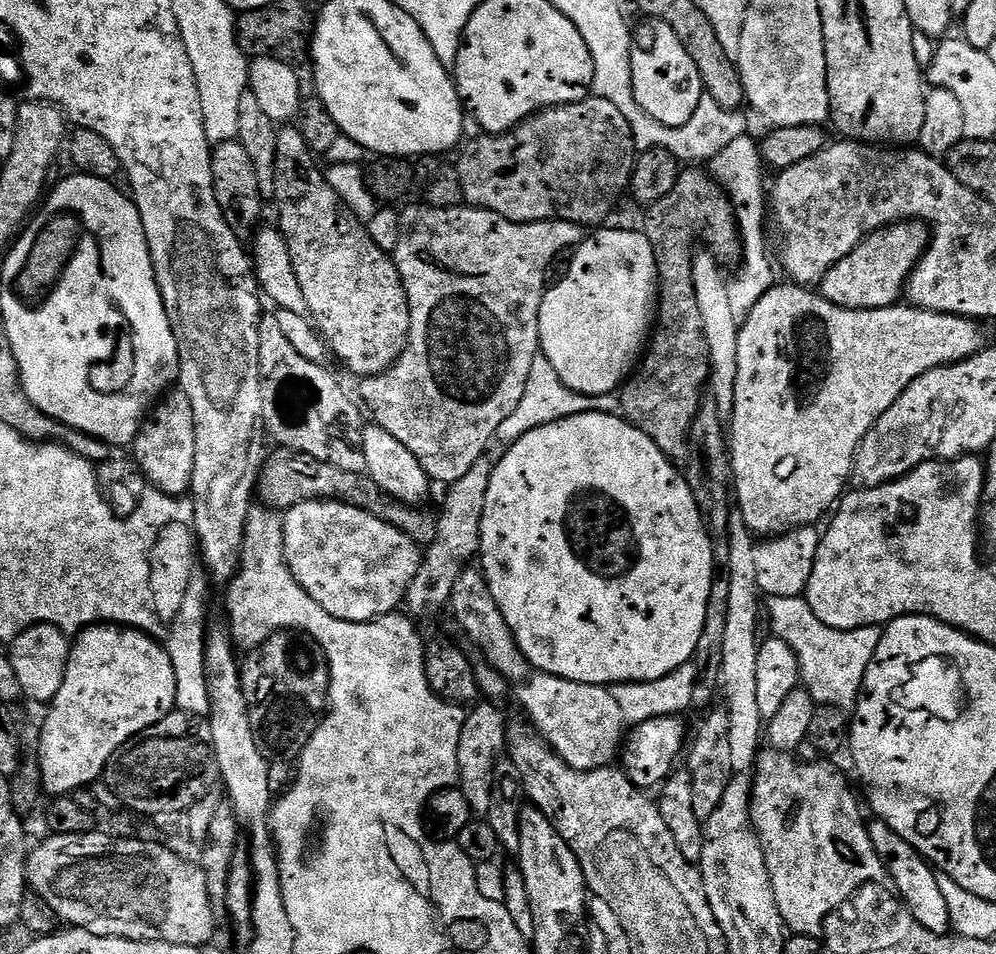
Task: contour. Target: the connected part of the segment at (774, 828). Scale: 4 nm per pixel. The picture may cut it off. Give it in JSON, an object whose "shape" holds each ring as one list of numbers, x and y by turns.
{"shape":[[775,750,757,755,752,778,752,825,764,851,785,929,797,936,819,937,834,902,856,893,863,884,892,888,893,883,874,850,874,842,870,842,868,824,847,778,832,762,807,764,796,758]]}

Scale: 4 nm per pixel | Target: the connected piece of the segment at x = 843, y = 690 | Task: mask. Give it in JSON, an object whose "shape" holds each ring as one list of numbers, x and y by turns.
{"shape":[[771,596,766,602,766,611,771,614,773,635,777,639,786,641,794,650,799,660,800,677,803,687,808,689,813,700,820,706,830,708,851,709,860,699,864,687,864,675,874,658,874,650,878,650,881,629,877,626,866,626,854,630,838,630,826,626,810,608,805,597,778,598]]}

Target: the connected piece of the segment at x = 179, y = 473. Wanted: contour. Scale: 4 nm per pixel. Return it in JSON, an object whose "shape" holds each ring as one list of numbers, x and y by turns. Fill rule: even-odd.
{"shape":[[179,390,161,395,152,411,140,425,134,441,134,459,144,471,144,479,155,491,171,496,185,495,191,489,194,474,194,406]]}

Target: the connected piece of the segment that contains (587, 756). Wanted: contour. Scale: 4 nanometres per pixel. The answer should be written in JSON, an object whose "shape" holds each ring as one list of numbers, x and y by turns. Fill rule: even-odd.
{"shape":[[548,672,533,675,527,682,521,683,520,704,528,711,530,719,536,723,539,735,552,746,574,770,589,772,595,768,606,768,617,759,626,739,626,721,618,702,614,702,614,694,603,684,583,684,570,682,566,678,551,676]]}

